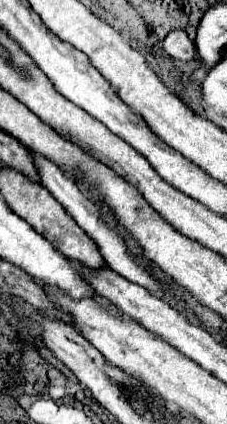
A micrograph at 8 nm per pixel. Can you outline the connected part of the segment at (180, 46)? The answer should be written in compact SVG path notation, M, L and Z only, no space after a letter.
M183 29L171 31L163 41L163 49L179 61L191 61L195 57L195 45Z

